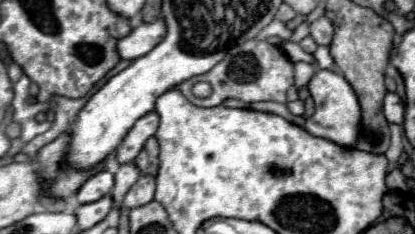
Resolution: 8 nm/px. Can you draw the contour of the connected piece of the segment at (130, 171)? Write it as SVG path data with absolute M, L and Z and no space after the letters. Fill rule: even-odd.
M131 162L131 164L119 166L119 170L117 170L117 174L115 174L115 186L113 186L113 192L111 192L115 204L121 204L125 192L137 182L139 176L141 176L141 170L137 168L137 164Z

